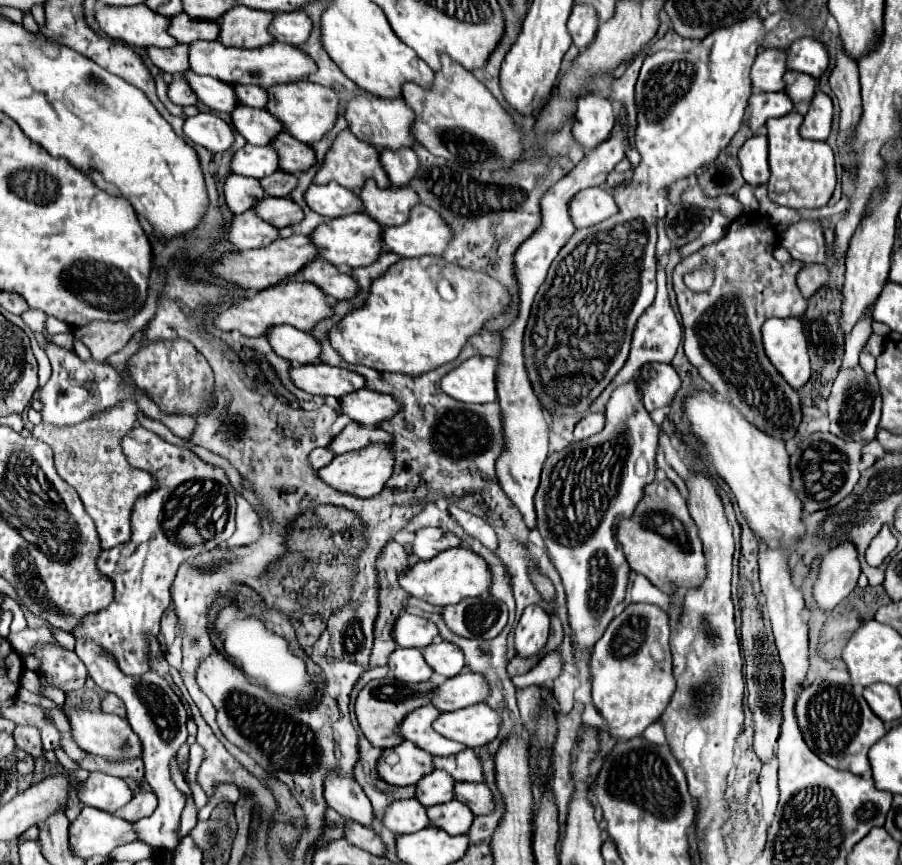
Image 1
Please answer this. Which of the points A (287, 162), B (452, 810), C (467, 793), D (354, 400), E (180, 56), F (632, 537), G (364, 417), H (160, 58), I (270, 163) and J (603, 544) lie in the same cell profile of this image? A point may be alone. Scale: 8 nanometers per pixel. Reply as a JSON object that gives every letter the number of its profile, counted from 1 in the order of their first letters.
{"A":1,"B":2,"C":3,"D":4,"E":5,"F":6,"G":4,"H":5,"I":7,"J":8}

